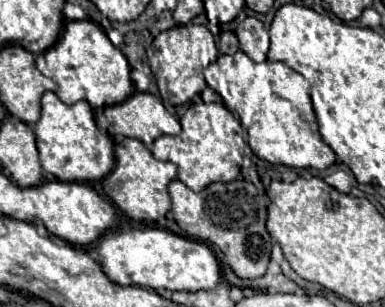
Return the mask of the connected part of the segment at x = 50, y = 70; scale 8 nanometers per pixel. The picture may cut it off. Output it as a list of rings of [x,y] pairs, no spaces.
[[[86,19],[66,21],[60,41],[44,53],[36,55],[36,65],[42,75],[50,77],[58,85],[56,95],[68,105],[84,99],[90,103],[90,107],[96,109],[104,105],[116,105],[134,93],[128,59],[118,47],[110,43],[100,25]]]

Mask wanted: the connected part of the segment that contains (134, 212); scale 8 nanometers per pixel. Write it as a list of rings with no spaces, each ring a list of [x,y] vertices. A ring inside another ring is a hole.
[[[128,137],[116,145],[114,155],[116,155],[116,167],[102,183],[106,195],[116,203],[120,211],[124,211],[134,221],[154,223],[160,217],[164,217],[170,211],[168,183],[176,179],[176,165],[154,159],[142,141]]]

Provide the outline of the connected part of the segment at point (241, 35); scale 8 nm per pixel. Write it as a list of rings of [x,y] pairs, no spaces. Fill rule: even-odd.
[[[246,17],[238,27],[236,27],[236,37],[240,41],[240,49],[252,59],[252,61],[266,61],[268,53],[268,29],[266,25],[256,19],[256,17]]]

